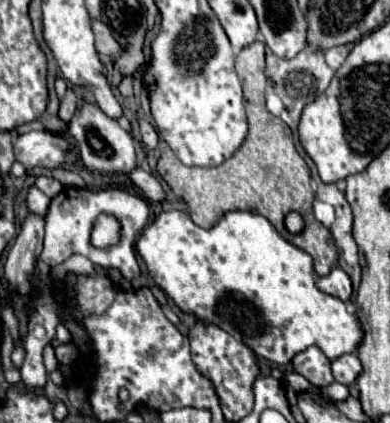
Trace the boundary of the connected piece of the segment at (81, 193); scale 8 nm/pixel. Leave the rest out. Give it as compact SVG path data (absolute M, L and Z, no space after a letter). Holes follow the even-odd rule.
M64 188L56 198L52 198L48 214L46 214L46 236L44 236L44 250L40 254L40 260L46 262L48 266L56 266L62 264L64 260L68 260L72 254L82 254L88 260L92 260L96 266L102 268L118 268L122 272L122 276L126 280L134 280L140 276L140 266L136 260L136 240L140 236L140 232L144 230L146 222L148 222L150 210L148 210L148 202L128 194L126 190L118 190L118 188L108 188L108 190L100 190L100 192L92 192L86 188ZM100 212L108 212L112 216L116 216L122 224L122 238L116 246L108 248L108 250L98 250L92 248L88 242L88 230L92 228L94 218Z

